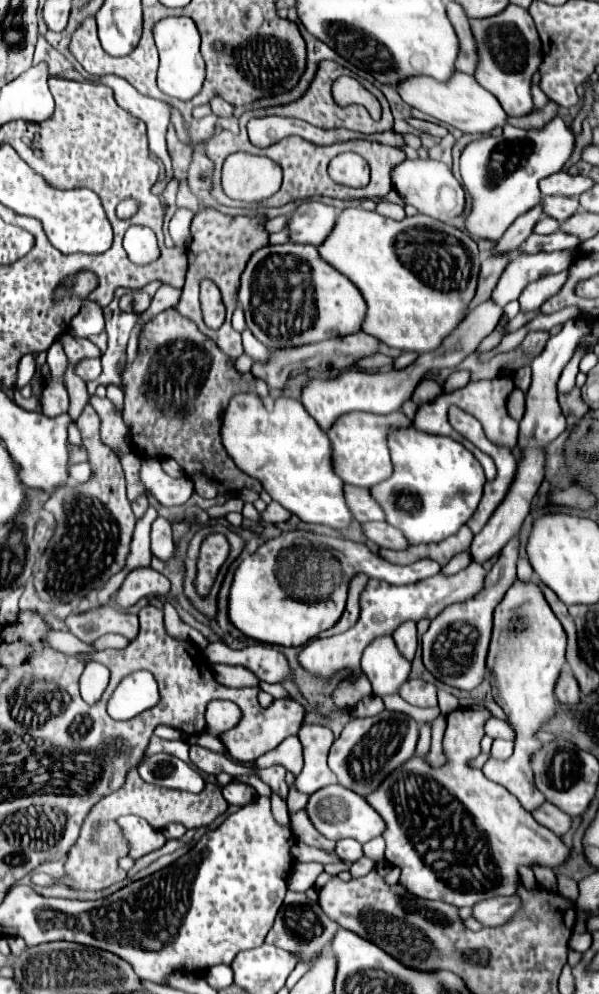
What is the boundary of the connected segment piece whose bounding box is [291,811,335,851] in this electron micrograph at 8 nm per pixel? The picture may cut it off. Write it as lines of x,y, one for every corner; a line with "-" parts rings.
299,811
291,817
291,829
295,833
295,837
311,847
317,849
325,849
325,851
335,851
335,841
325,839
321,833
317,833
317,829
311,825
309,817
305,815
305,811

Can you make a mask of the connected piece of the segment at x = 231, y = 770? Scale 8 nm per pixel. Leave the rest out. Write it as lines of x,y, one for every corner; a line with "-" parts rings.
197,743
191,745
189,749
189,757
191,757
191,763
203,771
203,773
211,773
211,775
217,775
217,773
229,773
233,777
237,775
243,775
243,773
251,773
251,765
241,765
237,761
231,761
227,759
225,755
221,753
213,753
205,747
199,747

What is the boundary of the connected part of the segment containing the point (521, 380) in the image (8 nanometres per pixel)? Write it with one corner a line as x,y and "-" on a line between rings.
525,365
525,367
517,369
515,375
513,375
513,381
515,381
515,385
525,393
525,391
529,389
529,385
531,385
531,367

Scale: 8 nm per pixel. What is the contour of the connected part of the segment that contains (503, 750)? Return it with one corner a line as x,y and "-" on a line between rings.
495,739
493,747
491,747
491,755
497,759
507,759
513,753
513,741
505,741
505,739

